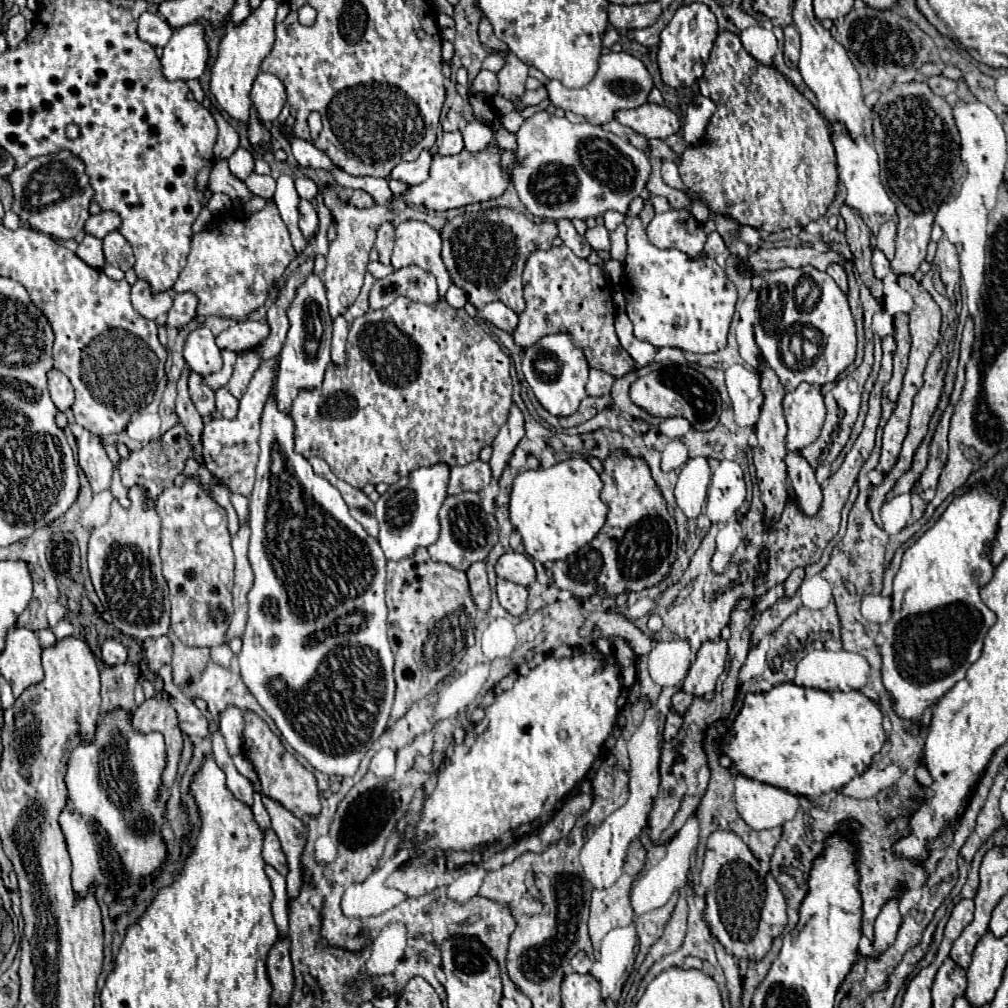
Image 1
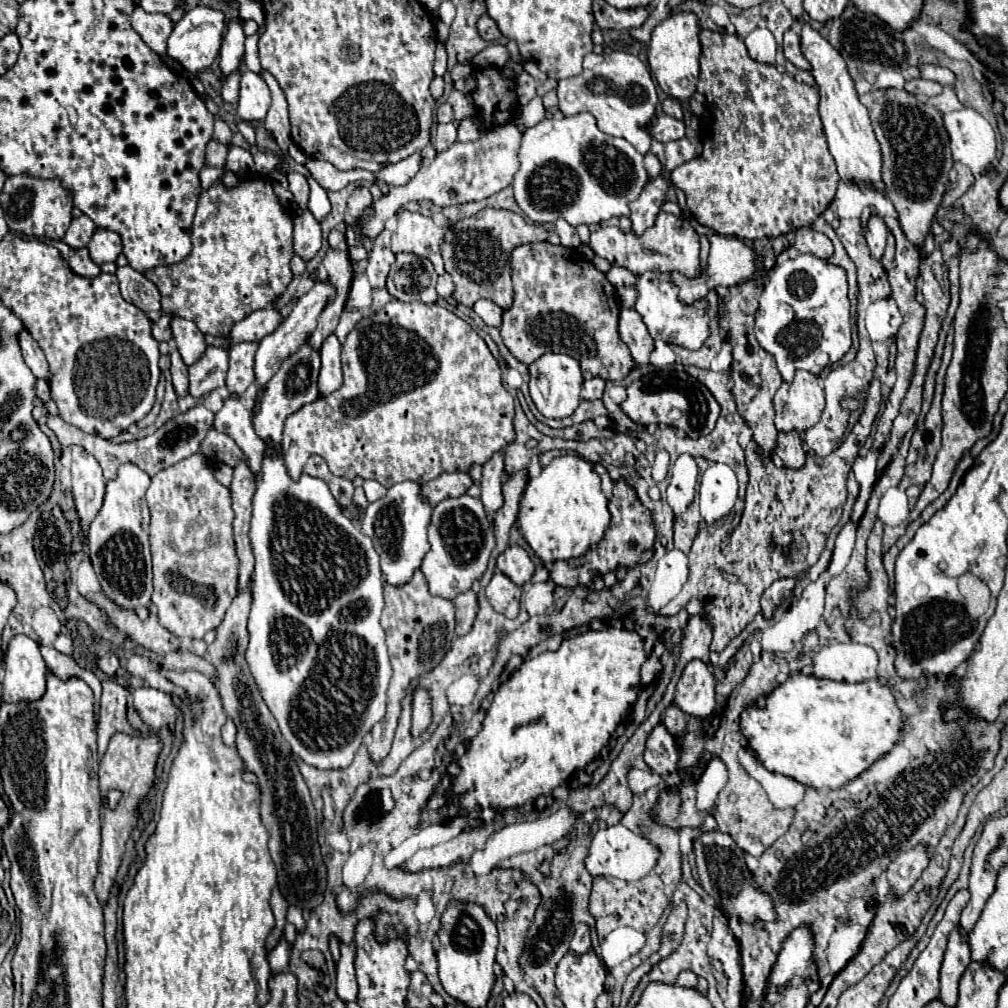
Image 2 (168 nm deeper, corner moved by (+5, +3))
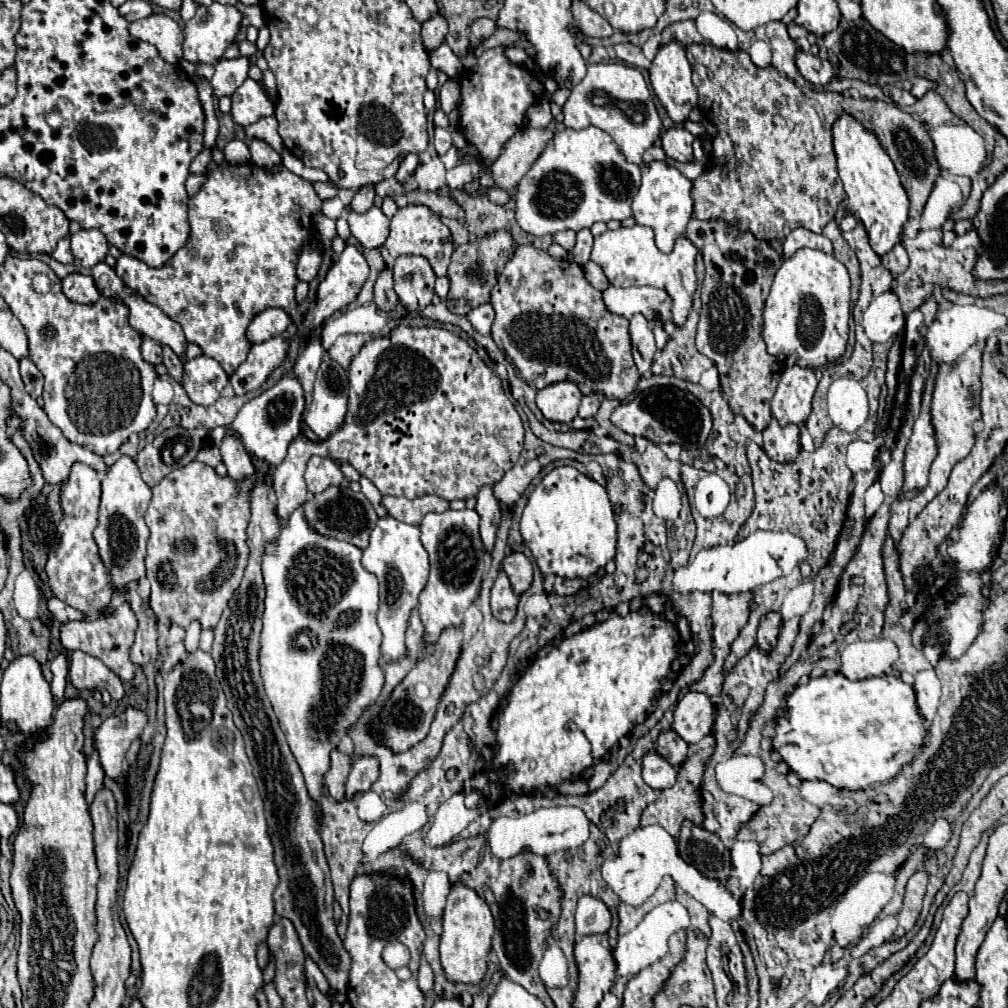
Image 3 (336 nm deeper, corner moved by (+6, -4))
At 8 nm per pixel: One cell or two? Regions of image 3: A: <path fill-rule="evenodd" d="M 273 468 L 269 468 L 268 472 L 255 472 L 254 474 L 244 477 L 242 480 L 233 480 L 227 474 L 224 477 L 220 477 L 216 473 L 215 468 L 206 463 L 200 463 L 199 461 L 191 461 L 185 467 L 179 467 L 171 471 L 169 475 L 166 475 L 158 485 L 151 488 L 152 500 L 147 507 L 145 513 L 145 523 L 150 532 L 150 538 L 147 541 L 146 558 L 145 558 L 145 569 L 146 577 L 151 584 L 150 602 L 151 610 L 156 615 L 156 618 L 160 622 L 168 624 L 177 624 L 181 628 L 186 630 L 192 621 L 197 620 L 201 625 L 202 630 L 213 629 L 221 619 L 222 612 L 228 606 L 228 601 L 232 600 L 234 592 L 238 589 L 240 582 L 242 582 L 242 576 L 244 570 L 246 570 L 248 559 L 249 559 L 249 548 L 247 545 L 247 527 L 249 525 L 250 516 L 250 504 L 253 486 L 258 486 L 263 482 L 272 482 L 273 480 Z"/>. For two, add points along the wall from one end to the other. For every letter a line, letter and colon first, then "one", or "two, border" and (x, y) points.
A: one

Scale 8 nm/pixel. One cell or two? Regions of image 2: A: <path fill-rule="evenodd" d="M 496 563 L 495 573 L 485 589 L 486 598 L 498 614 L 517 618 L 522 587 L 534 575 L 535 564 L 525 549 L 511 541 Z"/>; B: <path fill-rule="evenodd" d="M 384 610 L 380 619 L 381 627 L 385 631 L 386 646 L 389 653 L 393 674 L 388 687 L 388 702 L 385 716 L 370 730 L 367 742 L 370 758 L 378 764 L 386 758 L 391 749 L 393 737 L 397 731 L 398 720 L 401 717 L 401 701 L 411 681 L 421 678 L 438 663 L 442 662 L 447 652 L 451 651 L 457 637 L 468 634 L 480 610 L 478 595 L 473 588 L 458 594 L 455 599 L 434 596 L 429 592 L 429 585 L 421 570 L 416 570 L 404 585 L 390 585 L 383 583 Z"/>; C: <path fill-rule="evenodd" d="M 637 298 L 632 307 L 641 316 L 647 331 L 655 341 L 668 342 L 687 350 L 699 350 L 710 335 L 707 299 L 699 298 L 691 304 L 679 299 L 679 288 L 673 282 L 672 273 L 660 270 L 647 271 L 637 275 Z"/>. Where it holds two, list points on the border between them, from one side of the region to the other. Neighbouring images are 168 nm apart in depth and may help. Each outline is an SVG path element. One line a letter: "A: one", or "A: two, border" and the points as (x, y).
A: two, border (496, 569), (500, 569), (521, 587)
B: two, border (454, 599), (454, 632), (458, 636)
C: one

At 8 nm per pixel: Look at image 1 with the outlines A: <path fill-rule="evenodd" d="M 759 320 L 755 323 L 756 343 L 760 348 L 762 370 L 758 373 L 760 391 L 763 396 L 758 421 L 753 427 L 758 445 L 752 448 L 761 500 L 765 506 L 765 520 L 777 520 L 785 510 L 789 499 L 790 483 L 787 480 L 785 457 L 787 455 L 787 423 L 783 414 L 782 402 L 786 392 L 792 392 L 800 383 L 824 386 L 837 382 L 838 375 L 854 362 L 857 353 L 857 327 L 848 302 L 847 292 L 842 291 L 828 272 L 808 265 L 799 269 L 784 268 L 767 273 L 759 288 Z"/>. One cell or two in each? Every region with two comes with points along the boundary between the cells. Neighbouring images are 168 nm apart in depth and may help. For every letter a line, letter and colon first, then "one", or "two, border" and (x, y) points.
A: two, border (762, 360), (773, 370), (787, 391)

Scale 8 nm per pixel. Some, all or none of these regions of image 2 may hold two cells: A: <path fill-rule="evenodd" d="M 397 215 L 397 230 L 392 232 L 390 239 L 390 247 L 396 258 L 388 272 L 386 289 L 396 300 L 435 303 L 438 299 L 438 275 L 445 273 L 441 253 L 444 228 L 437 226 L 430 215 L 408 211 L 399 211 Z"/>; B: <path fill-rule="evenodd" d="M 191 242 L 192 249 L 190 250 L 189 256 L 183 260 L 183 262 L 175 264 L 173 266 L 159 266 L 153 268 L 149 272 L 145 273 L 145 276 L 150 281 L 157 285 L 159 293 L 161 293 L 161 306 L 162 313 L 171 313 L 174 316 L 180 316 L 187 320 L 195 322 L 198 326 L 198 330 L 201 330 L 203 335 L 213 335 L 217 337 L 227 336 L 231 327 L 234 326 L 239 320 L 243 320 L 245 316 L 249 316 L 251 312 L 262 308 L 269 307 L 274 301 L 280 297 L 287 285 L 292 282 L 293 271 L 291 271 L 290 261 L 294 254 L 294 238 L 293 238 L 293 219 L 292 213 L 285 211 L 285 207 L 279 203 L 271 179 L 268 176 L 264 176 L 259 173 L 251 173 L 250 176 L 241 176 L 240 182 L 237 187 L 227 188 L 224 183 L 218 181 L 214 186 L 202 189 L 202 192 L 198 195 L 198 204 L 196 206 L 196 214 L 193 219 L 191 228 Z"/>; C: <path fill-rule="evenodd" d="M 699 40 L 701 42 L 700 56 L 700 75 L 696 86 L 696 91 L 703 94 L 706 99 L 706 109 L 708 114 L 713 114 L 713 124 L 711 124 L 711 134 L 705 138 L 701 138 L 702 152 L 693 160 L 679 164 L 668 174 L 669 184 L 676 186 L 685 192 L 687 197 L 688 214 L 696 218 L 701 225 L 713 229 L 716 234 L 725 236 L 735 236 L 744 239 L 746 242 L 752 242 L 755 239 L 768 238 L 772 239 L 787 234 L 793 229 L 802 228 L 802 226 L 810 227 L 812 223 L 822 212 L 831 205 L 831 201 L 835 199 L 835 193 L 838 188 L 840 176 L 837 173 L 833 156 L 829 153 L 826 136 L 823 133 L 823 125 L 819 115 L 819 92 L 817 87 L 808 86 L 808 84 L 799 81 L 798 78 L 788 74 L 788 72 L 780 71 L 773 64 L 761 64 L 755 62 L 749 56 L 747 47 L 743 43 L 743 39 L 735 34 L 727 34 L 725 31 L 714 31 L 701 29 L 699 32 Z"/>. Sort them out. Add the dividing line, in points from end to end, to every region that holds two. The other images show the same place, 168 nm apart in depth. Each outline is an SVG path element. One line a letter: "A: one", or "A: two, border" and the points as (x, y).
A: two, border (396, 255), (400, 252), (412, 252), (425, 257), (433, 266), (437, 275)
B: one
C: one

